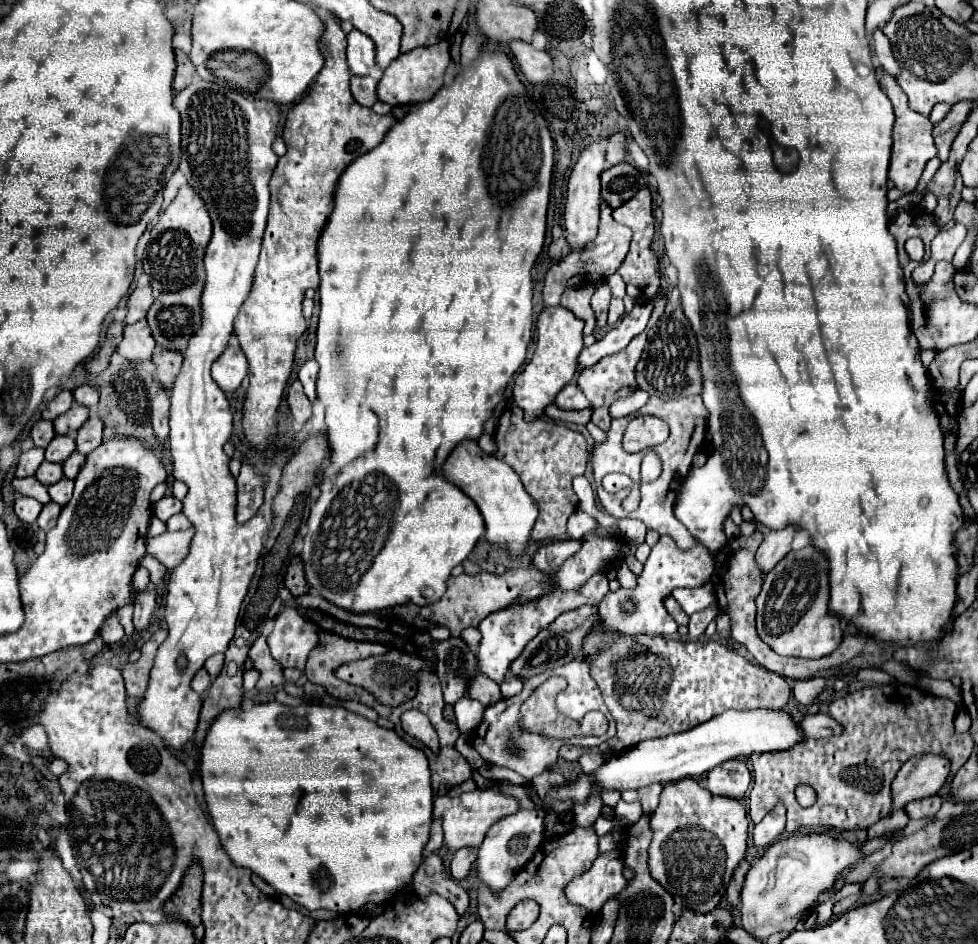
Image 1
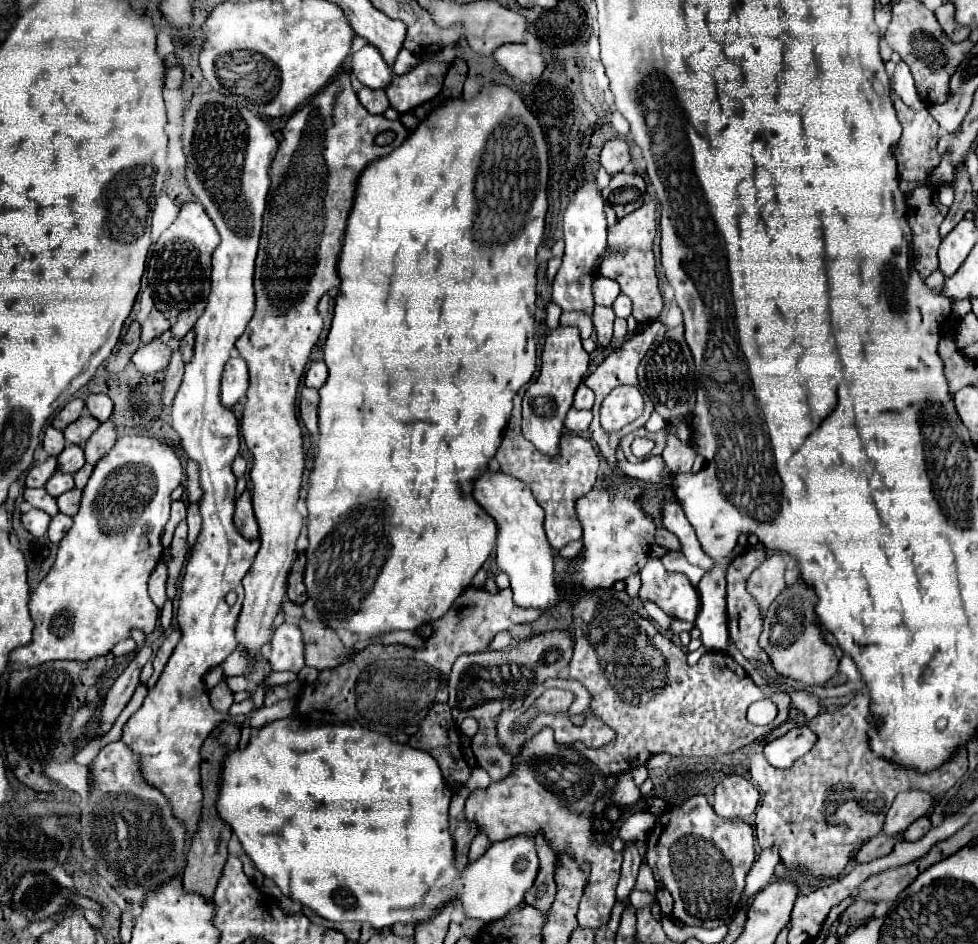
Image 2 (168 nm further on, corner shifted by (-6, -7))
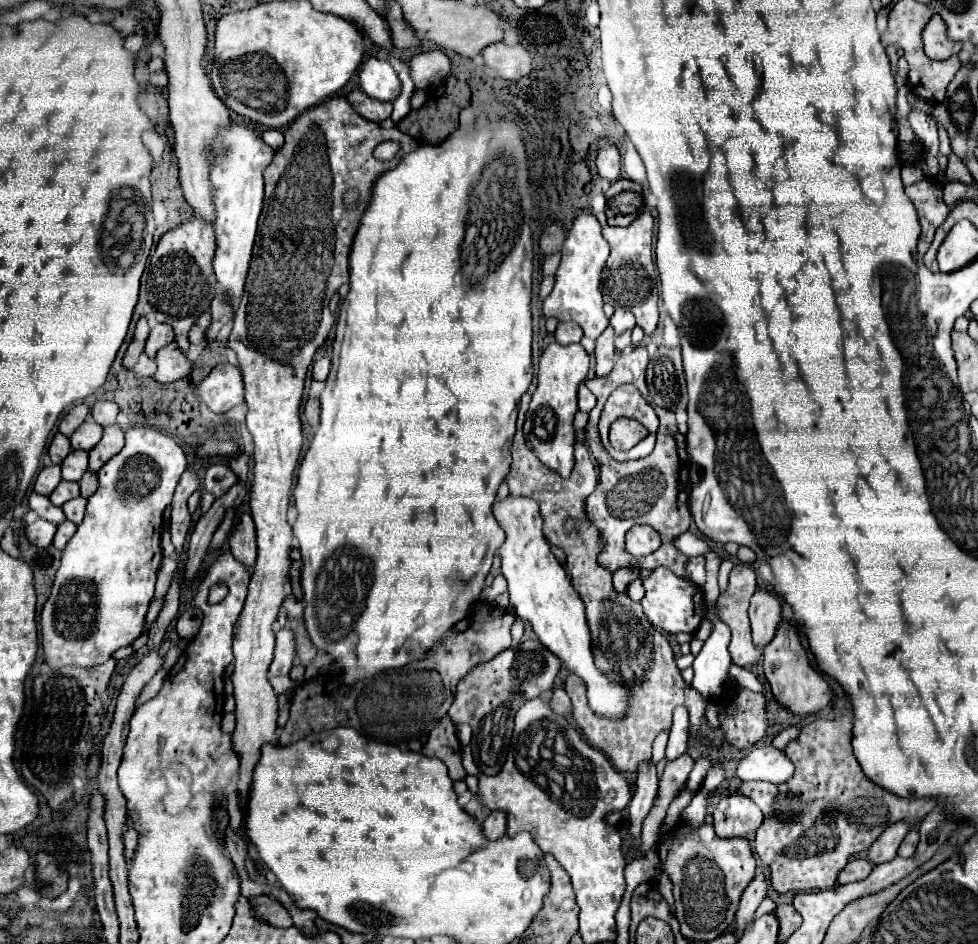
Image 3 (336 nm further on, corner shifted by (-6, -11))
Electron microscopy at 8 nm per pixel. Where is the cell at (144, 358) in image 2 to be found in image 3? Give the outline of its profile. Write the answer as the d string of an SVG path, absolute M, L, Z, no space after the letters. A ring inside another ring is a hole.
M176 342L168 344L166 348L158 352L156 364L158 364L158 370L154 374L154 380L162 384L170 384L170 382L188 378L192 374L192 362L188 360L188 356L180 350Z

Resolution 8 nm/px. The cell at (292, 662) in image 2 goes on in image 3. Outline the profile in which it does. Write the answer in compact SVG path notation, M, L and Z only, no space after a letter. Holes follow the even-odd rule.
M282 628L276 632L276 650L274 660L270 664L270 674L288 674L294 666L294 634L290 628Z

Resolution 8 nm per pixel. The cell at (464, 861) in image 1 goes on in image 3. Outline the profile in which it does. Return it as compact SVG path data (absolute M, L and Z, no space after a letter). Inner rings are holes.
M494 810L484 822L484 836L490 838L490 840L498 840L500 836L506 834L506 812L500 812L500 810Z

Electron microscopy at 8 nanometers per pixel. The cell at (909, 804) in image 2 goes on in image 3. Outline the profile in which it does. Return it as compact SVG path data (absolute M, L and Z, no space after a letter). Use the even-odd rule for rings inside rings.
M908 822L892 824L890 828L886 828L886 832L882 832L882 836L870 846L868 856L866 856L868 862L872 866L890 862L896 856L896 850L898 850L898 846L900 846L900 842L902 842L902 838L906 836L908 830L910 830L910 824Z

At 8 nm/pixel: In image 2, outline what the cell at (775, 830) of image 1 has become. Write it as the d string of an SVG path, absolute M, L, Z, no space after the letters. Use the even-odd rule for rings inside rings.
M766 848L760 852L758 860L754 862L754 866L750 868L748 876L746 876L746 888L744 894L750 898L756 892L760 892L762 888L766 888L772 882L772 874L774 874L774 866L780 862L778 856L778 848Z

